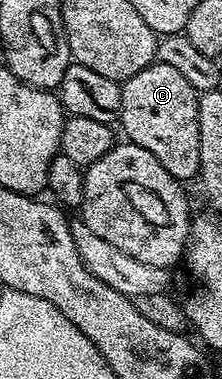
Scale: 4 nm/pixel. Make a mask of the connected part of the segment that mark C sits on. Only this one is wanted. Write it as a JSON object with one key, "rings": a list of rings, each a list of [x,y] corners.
{"rings":[[[153,62],[150,66],[138,70],[138,74],[134,74],[129,80],[123,81],[120,90],[118,124],[119,127],[124,127],[124,132],[128,135],[125,137],[131,143],[142,146],[142,150],[150,150],[150,154],[154,154],[154,158],[158,158],[158,162],[162,162],[162,166],[166,166],[166,170],[175,180],[181,182],[195,181],[200,175],[200,151],[198,150],[199,101],[196,88],[190,86],[190,82],[186,82],[186,78],[182,78],[182,74],[178,74],[178,70],[159,62]]]}

